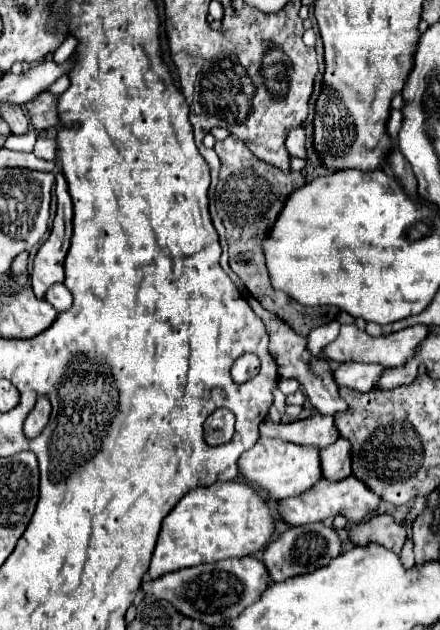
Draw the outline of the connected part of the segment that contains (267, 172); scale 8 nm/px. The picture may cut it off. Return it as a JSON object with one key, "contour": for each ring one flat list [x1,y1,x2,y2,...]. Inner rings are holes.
{"contour":[[230,135,224,141,216,141,214,151,220,157,220,181,216,185,216,209,222,217,222,223,226,227,226,239,228,239,228,253,230,253,230,267,232,271,242,279,246,289,256,297,264,309,276,313,286,325,290,325,298,335,308,337,308,333,324,323,330,323,338,315,338,307,304,307,284,295,284,291,276,291,270,283,270,275,266,271,266,261,262,253,262,243,268,237,268,231,274,227,280,211,284,209,284,203,288,195,300,187,306,185,306,179,302,173,290,171,282,173,280,169,266,165,258,161,250,149,234,135]]}

